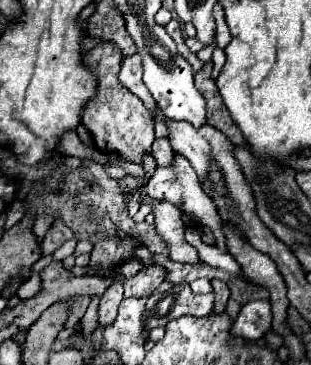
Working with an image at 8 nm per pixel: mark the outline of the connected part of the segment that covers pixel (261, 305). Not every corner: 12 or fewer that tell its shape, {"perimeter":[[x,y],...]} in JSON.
{"perimeter":[[269,299],[251,300],[233,322],[233,334],[259,340],[271,329]]}

